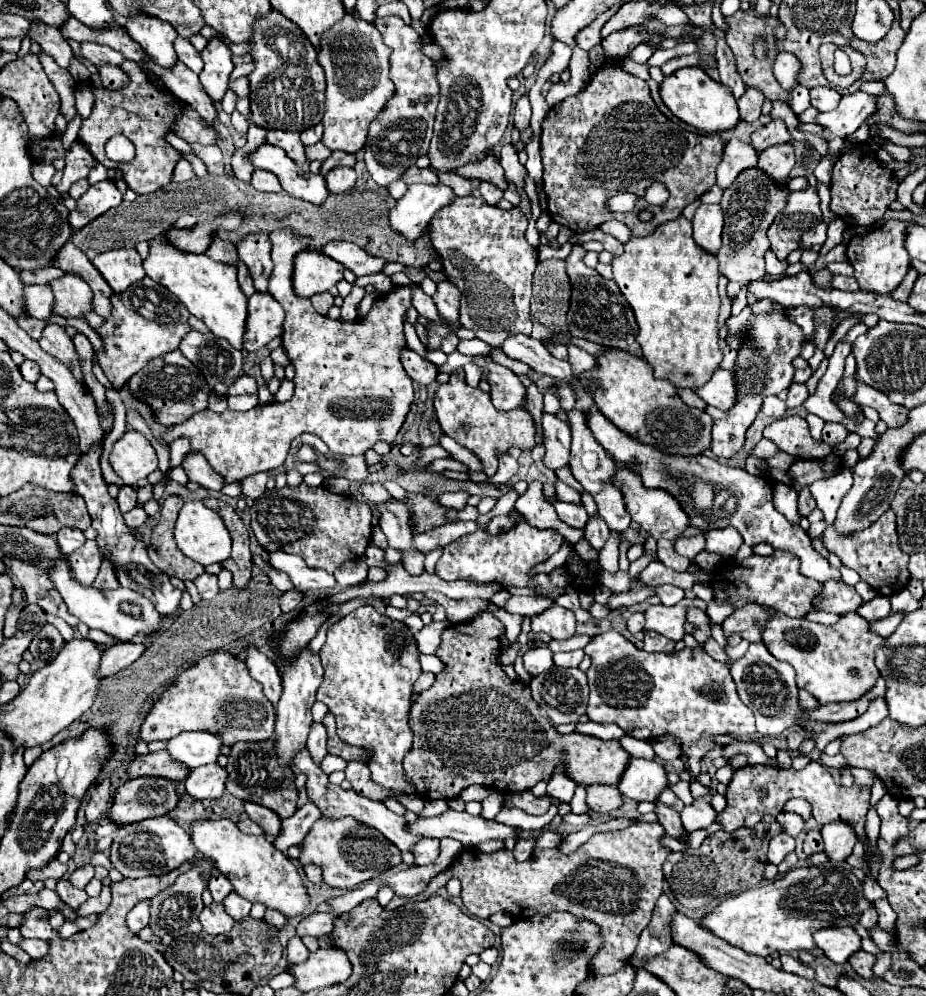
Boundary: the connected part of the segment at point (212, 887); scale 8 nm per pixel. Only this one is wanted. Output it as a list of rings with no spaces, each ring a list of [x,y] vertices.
[[[217,870],[213,872],[207,888],[209,888],[209,892],[211,892],[211,896],[213,896],[215,902],[223,902],[223,898],[233,890],[231,882],[227,882],[227,878],[223,878]]]

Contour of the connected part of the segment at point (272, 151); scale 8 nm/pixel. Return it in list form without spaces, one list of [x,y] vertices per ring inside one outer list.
[[[263,142],[257,146],[257,150],[247,154],[247,160],[255,168],[273,172],[279,178],[283,190],[295,198],[303,198],[311,204],[321,204],[329,194],[325,178],[321,174],[303,172],[279,146]]]

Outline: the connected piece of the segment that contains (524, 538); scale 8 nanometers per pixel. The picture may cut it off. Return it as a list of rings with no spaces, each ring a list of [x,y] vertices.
[[[525,522],[515,524],[511,530],[503,534],[487,534],[483,530],[477,530],[457,538],[455,542],[447,544],[443,548],[443,554],[437,562],[435,574],[443,580],[475,580],[475,582],[503,582],[517,587],[529,587],[533,590],[541,588],[545,596],[551,596],[553,600],[563,594],[563,588],[553,588],[547,574],[537,574],[535,578],[529,576],[529,572],[545,562],[549,556],[553,556],[563,542],[563,536],[555,530],[537,530]]]

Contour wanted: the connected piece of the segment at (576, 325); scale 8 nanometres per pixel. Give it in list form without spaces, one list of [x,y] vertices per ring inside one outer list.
[[[575,246],[571,256],[565,258],[565,268],[567,276],[571,280],[571,306],[567,312],[567,324],[569,324],[569,334],[577,338],[587,338],[603,346],[613,346],[627,350],[635,356],[639,356],[641,348],[637,338],[637,322],[635,314],[629,306],[629,302],[623,298],[619,288],[615,286],[613,280],[605,280],[597,274],[597,270],[587,268],[583,264],[585,250],[581,246]]]

